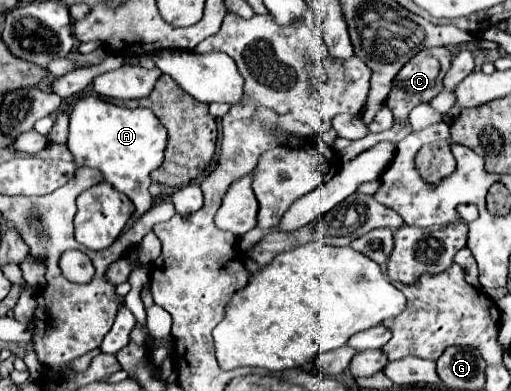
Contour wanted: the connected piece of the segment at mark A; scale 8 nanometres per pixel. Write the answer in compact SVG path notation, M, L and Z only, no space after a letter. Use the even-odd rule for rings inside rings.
M85 96L77 100L69 116L69 140L67 148L75 158L75 164L85 164L103 172L105 182L123 192L133 204L135 212L127 226L131 226L153 204L149 194L151 172L161 166L163 150L167 146L167 130L157 116L147 108L119 108L99 96Z

